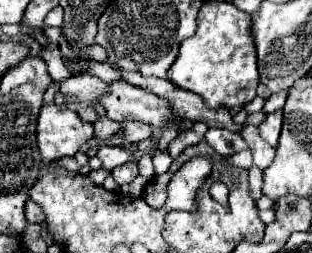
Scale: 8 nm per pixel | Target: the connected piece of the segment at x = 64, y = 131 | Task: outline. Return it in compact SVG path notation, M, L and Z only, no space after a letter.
M44 103L38 115L38 151L44 163L74 155L80 145L94 133L92 125L82 121L74 111L60 111L56 103Z

